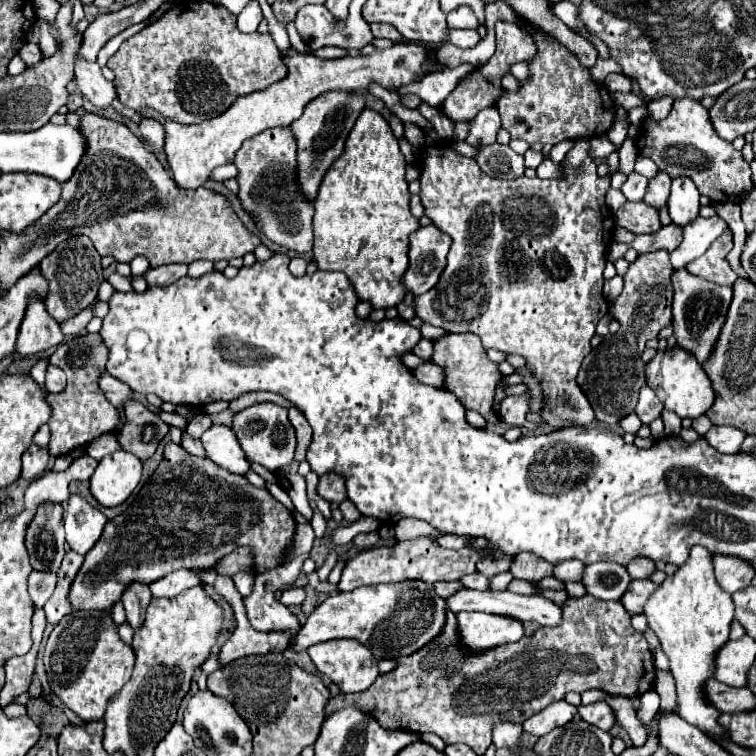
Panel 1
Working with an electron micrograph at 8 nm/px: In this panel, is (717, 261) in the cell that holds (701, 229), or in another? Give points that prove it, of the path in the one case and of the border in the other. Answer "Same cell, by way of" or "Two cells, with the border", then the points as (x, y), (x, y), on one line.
Two cells, with the border (686, 268), (691, 261), (701, 257), (711, 246), (711, 243), (718, 239), (725, 232), (725, 229), (728, 228)

